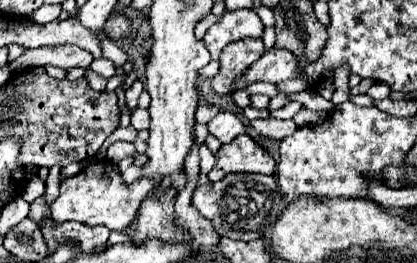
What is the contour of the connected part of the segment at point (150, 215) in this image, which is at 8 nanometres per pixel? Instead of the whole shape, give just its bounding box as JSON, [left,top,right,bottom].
[132,186,190,246]

